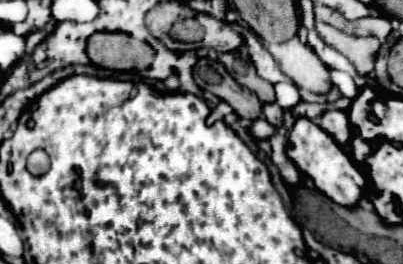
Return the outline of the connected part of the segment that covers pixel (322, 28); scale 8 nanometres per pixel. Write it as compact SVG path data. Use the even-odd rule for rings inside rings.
M317 21L315 29L327 45L331 45L339 53L343 53L355 65L359 75L369 75L375 69L375 55L381 47L379 39L375 39L375 37L353 37L353 35L347 35L347 33L339 31L337 27L331 27L323 21Z

